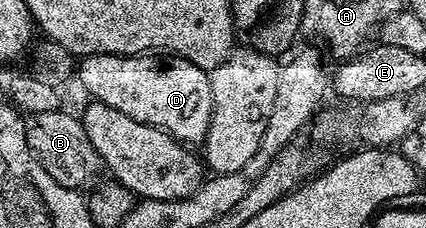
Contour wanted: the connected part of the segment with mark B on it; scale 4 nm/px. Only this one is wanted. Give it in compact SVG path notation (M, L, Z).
M59 108L27 114L24 121L26 143L38 159L38 163L42 163L46 175L54 179L54 183L62 183L62 187L67 189L84 191L97 180L95 177L102 173L102 162L98 151L94 151L94 143L86 139L83 120L79 116L71 117L64 112L63 108Z

